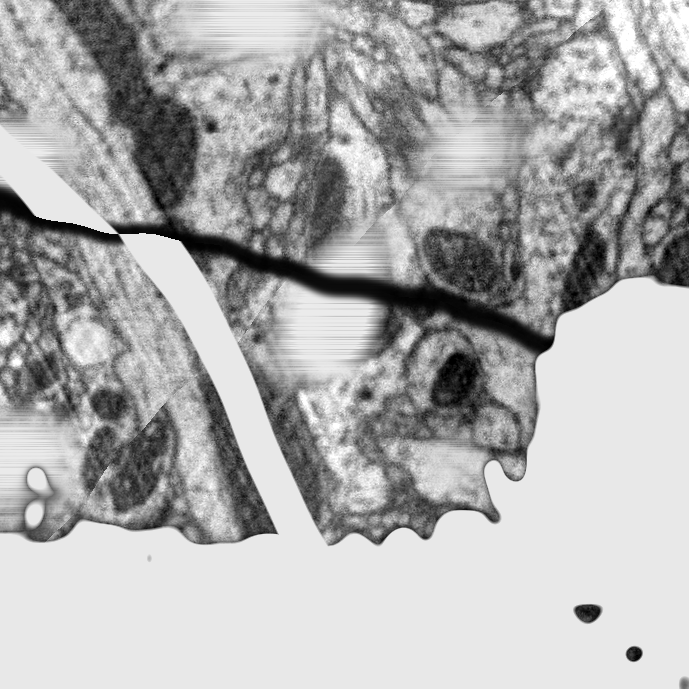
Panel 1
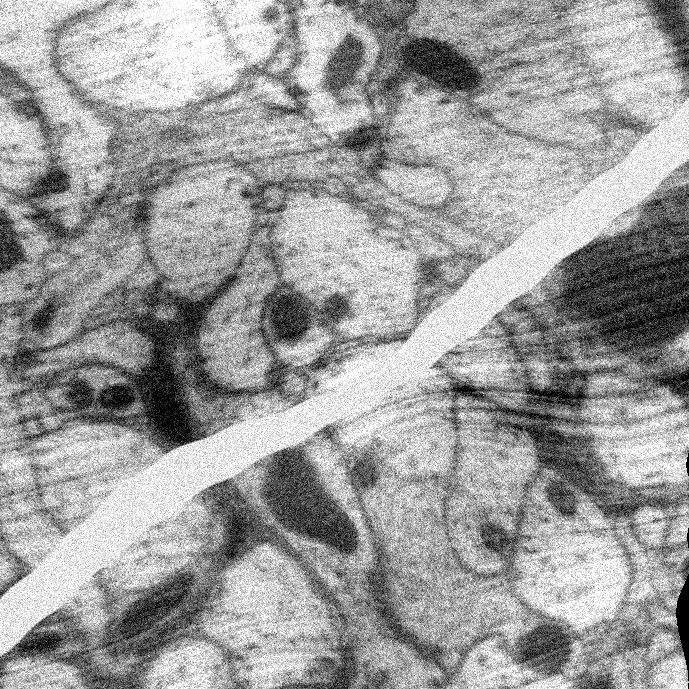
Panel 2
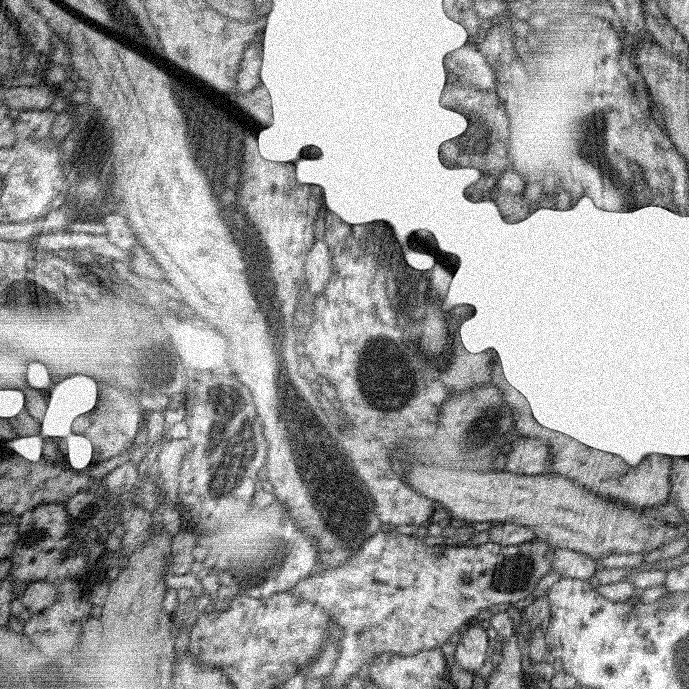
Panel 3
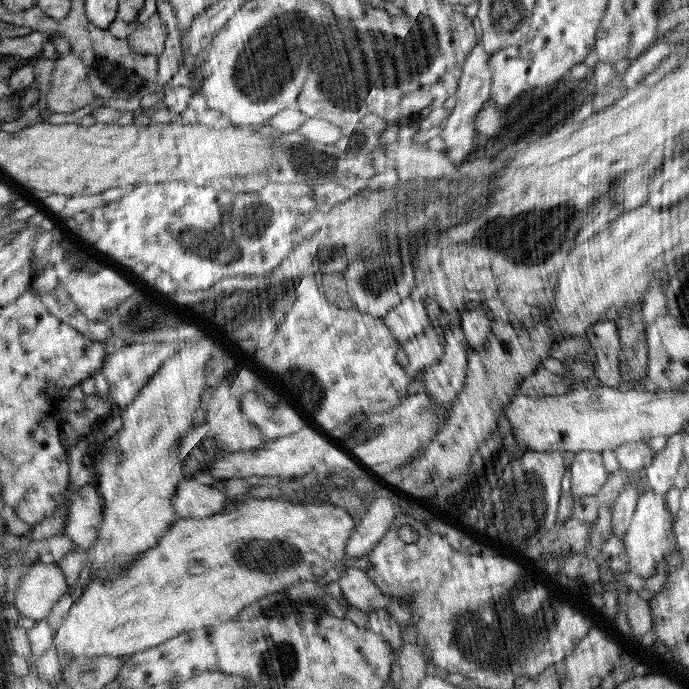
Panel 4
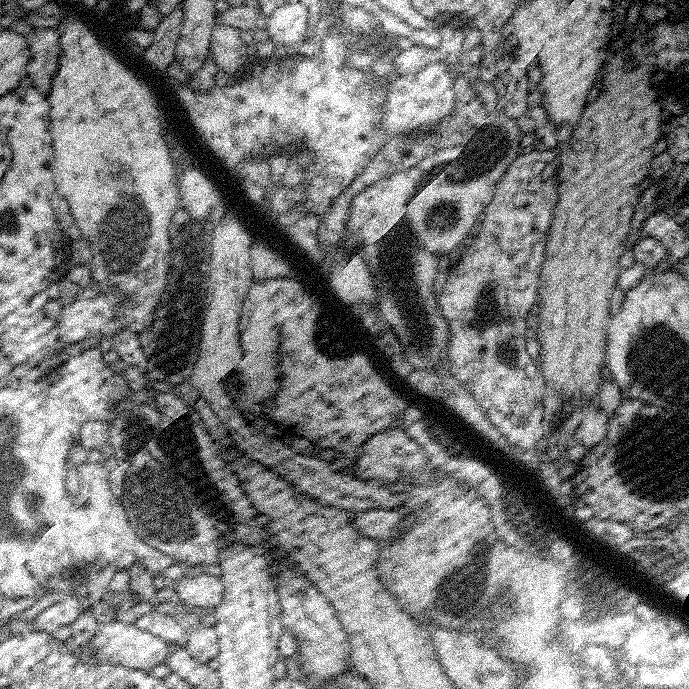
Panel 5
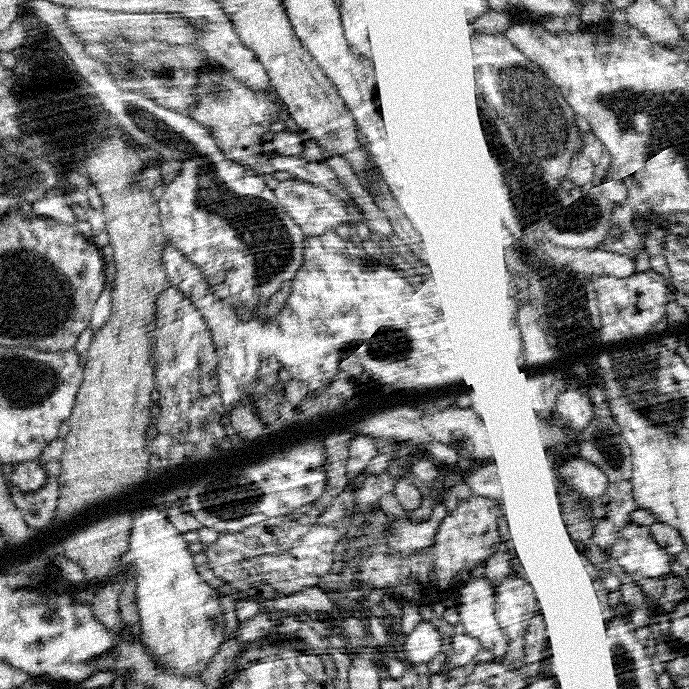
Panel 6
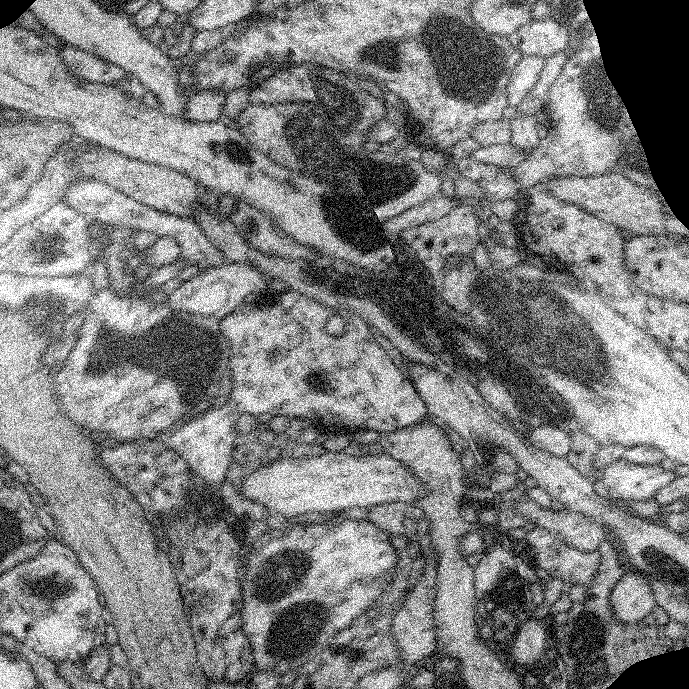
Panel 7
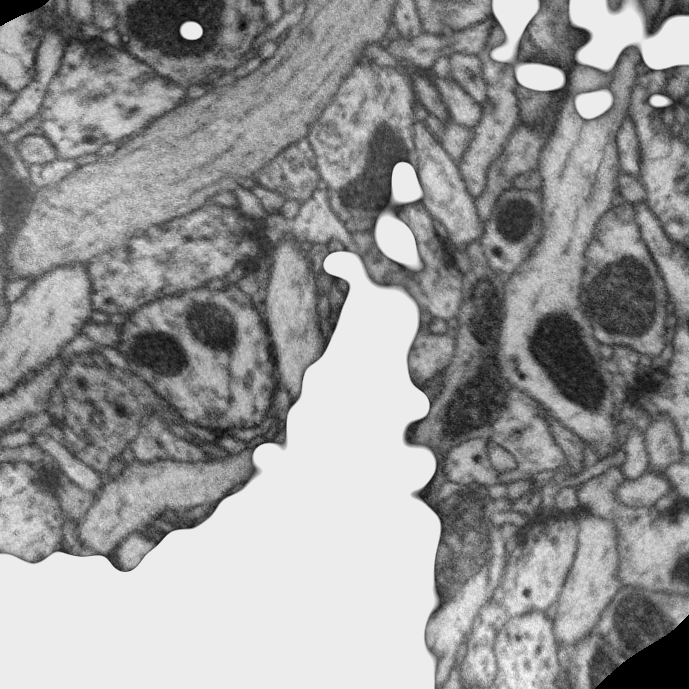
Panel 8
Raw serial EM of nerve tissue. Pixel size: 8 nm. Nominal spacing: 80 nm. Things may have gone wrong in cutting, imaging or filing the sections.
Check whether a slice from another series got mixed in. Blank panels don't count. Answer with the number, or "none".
2

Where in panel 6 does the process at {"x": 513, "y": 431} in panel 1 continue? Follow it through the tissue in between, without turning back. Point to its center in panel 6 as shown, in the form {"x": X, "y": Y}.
{"x": 575, "y": 407}

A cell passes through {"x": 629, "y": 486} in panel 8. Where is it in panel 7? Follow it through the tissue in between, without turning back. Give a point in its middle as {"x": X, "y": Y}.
{"x": 524, "y": 134}

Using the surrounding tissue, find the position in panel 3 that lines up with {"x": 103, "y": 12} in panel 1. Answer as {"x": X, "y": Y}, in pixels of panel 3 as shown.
{"x": 139, "y": 27}

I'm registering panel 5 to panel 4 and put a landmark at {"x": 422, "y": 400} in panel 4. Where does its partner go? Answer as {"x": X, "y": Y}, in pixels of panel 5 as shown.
{"x": 287, "y": 449}

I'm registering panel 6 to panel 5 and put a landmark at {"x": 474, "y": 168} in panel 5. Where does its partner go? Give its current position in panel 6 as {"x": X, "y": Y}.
{"x": 220, "y": 488}

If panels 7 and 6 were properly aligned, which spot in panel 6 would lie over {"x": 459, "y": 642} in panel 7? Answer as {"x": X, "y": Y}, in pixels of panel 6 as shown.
{"x": 345, "y": 587}

